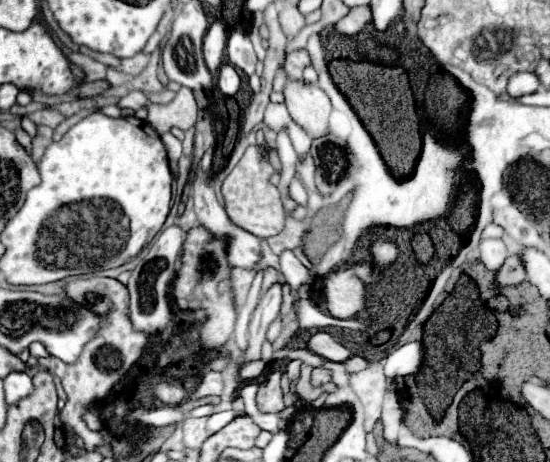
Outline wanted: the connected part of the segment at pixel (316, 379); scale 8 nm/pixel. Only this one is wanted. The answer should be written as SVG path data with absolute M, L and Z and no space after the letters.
M316 367L316 369L312 369L312 379L310 381L312 381L314 387L322 387L328 381L332 381L332 371L326 369L326 367Z

